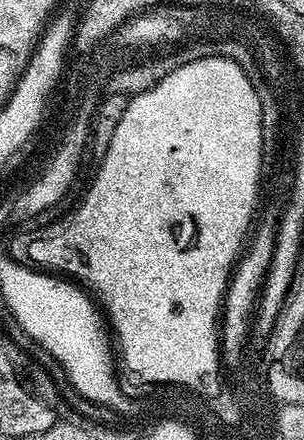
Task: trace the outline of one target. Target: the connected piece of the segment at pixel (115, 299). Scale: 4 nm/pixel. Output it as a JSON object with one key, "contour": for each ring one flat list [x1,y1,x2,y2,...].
{"contour":[[223,56,191,61,167,73,153,87,130,98,122,119,115,125,110,143,103,148,105,156,97,167,97,176,85,200,66,219,59,220,54,227,36,236,37,247,33,247,31,261,41,266,62,267,65,271,77,272,79,277,89,279,89,283,97,287,101,295,105,295,105,303,109,303,109,309,113,311,114,319,117,319,115,331,121,336,119,342,125,346,125,356,132,368,141,370,141,375,179,377,185,383,197,383,197,371,205,369,213,357,211,331,215,301,221,296,221,279,225,279,225,272,237,252,237,240,241,238,241,231,245,231,249,207,253,207,253,183,257,183,257,127,263,122,261,103,262,96,258,88,253,87,244,68,235,60]]}

